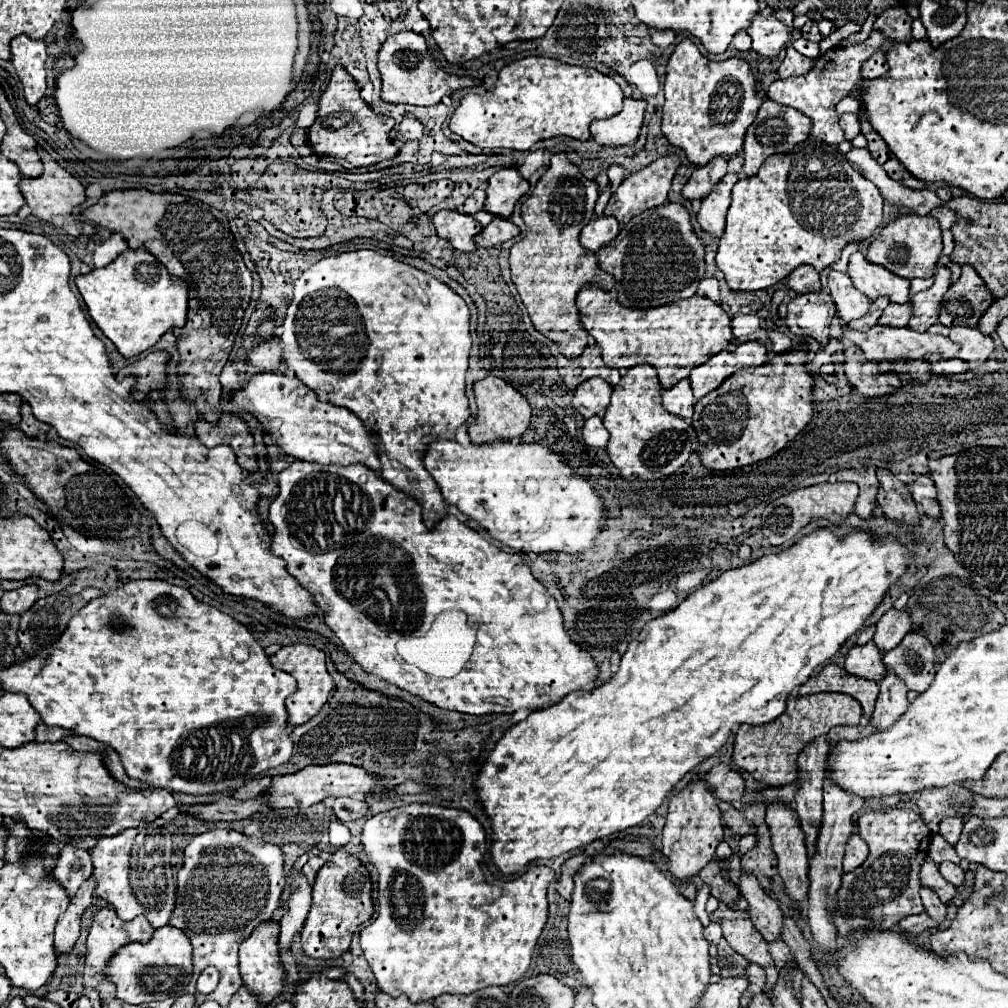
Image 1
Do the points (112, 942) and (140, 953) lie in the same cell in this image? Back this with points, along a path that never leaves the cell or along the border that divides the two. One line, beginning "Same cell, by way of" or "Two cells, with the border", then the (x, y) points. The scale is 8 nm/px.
Two cells, with the border (117, 997), (116, 985), (107, 975), (108, 964), (118, 953), (118, 950), (121, 950), (124, 946), (132, 942), (149, 942), (154, 935), (155, 929)

